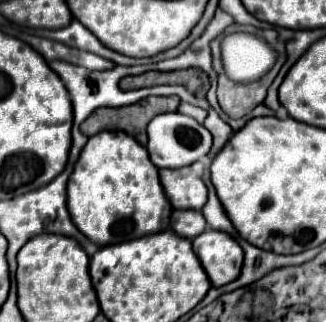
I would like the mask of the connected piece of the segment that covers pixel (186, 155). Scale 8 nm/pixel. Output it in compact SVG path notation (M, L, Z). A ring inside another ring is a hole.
M183 113L157 115L147 127L147 135L149 135L149 143L147 143L149 157L159 169L163 169L163 167L179 169L179 167L191 165L191 163L199 161L201 157L205 157L211 149L211 143L213 143L213 137L207 131L207 127Z

